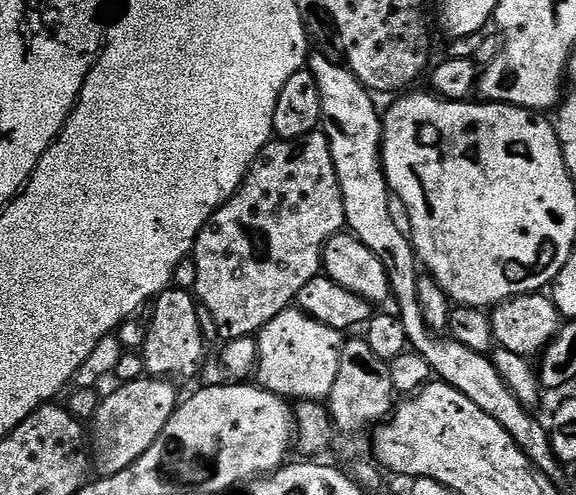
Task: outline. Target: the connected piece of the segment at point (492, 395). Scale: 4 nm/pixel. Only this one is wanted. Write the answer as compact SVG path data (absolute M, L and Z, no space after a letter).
M318 51L311 54L307 68L314 75L322 96L322 131L331 145L331 158L334 159L335 173L343 195L347 228L353 237L357 237L363 245L370 247L370 251L374 251L374 255L384 260L384 266L392 279L394 301L400 304L398 316L402 327L406 327L409 346L426 359L433 374L443 384L453 385L462 391L462 395L466 395L466 399L478 403L486 415L498 419L498 423L502 423L505 431L515 439L536 468L549 475L555 474L558 462L552 452L549 430L544 430L543 423L531 417L528 414L531 412L520 404L514 391L506 387L496 369L495 360L491 356L475 353L458 341L433 333L424 321L416 296L416 250L412 248L411 236L390 216L388 210L391 190L385 179L383 165L383 118L379 108L376 109L373 94L345 66L336 65Z

